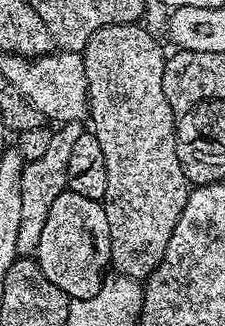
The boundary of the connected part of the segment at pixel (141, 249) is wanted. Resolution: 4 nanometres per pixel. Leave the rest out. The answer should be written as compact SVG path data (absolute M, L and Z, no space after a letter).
M113 24L97 31L87 42L87 47L81 52L85 64L85 76L87 77L87 100L89 103L89 122L92 122L93 132L97 136L97 144L101 144L101 152L105 152L105 196L102 200L105 220L109 220L109 240L111 241L110 265L118 273L130 278L143 280L148 274L152 274L161 264L165 256L165 246L169 244L169 236L173 228L177 228L177 220L187 203L189 183L181 164L177 160L177 148L175 147L175 121L173 112L169 108L169 100L165 100L165 88L163 87L163 63L165 53L159 47L159 42L143 27L143 24Z

